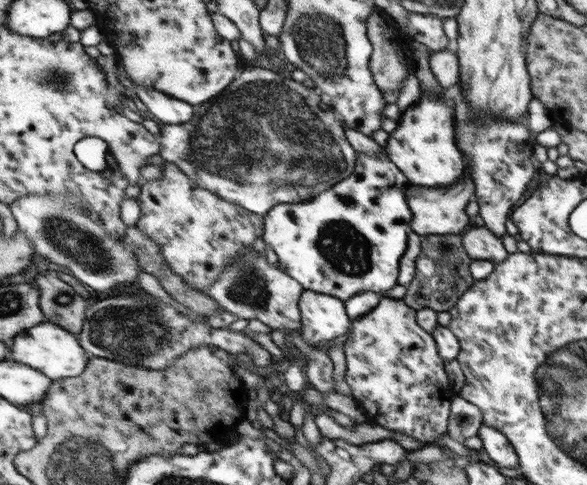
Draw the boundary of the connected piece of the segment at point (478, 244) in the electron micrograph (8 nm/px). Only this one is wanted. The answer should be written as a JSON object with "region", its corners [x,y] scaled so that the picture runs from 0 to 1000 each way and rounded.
{"region":[[[806,466],[787,480],[789,513],[804,536],[825,534],[842,544],[855,540],[867,526],[853,491],[840,485],[826,466]]]}

